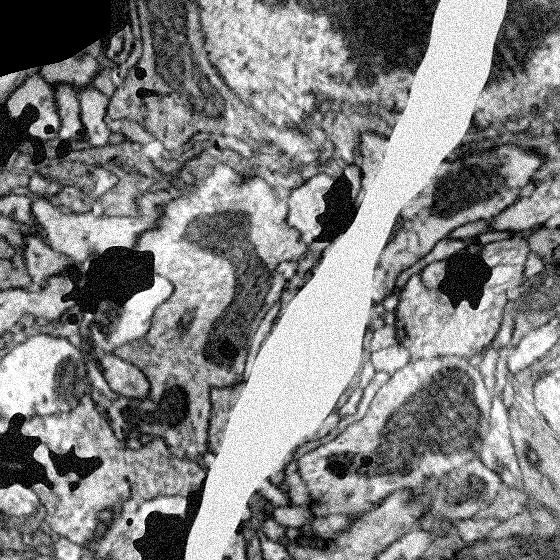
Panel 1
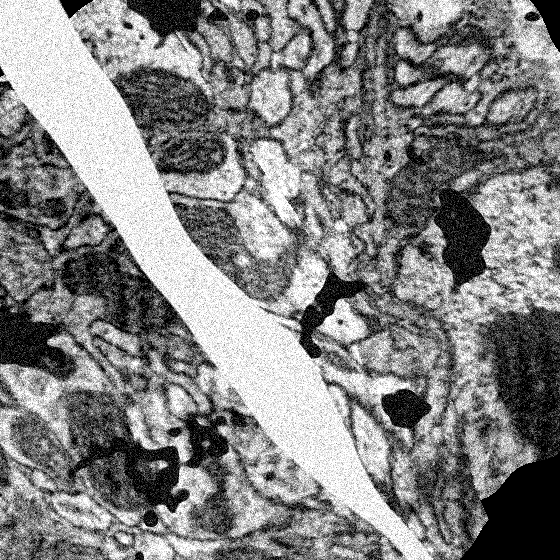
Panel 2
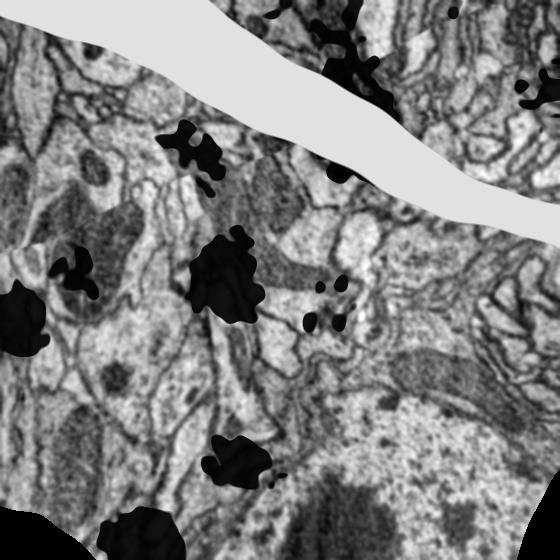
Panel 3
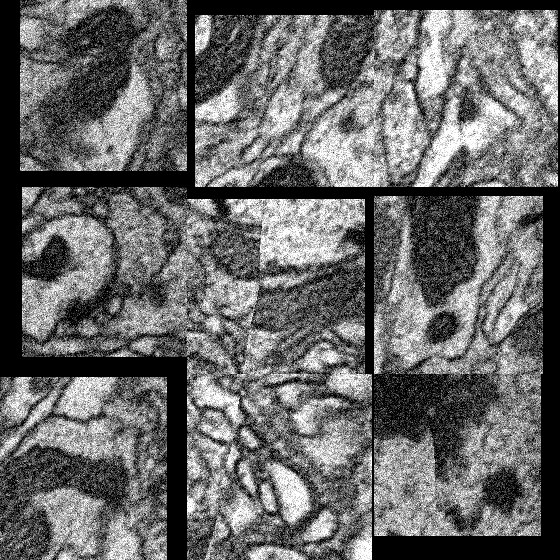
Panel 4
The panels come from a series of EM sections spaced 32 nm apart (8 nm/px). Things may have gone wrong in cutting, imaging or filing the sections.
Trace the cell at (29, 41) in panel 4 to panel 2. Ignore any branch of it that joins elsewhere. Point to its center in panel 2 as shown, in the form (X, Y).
(90, 232)

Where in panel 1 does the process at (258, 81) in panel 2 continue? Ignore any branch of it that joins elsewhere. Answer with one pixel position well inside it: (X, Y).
(40, 261)

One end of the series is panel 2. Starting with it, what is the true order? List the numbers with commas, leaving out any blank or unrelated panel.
2, 3, 4, 1

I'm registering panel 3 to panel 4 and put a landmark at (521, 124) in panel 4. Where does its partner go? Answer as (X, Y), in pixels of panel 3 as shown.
(290, 433)

